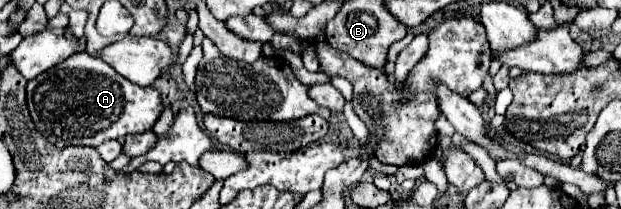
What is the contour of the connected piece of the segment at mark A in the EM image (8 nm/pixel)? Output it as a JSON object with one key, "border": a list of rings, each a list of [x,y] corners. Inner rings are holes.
{"border":[[[81,52],[27,82],[27,108],[37,130],[55,146],[99,146],[105,140],[119,140],[127,134],[141,134],[153,128],[161,114],[161,96],[153,88],[143,88],[125,80],[101,58]]]}

